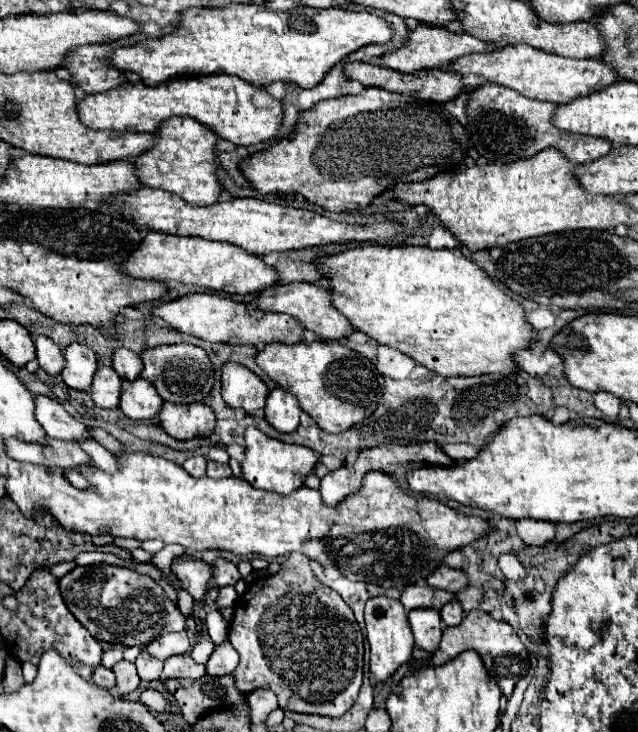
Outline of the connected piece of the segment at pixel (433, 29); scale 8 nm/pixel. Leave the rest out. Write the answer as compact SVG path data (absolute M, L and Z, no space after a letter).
M424 24L424 26L418 26L412 30L408 42L398 52L382 56L380 64L386 64L388 68L398 68L400 72L416 72L422 68L448 68L454 60L458 60L462 56L468 56L474 52L478 52L478 54L492 52L494 48L496 48L494 44L474 38L470 34L454 34L454 32L448 32L446 28Z

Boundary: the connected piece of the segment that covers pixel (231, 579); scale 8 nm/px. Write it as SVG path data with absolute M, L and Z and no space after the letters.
M216 558L216 562L210 566L210 570L212 570L212 578L210 578L210 582L206 584L208 590L212 590L212 588L222 588L222 586L226 586L226 584L236 584L236 580L240 580L238 568L236 568L236 564L232 564L230 560Z

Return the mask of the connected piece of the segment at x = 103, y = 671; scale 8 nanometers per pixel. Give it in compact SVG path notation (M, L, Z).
M98 666L94 670L94 674L92 674L92 682L98 684L98 686L102 686L102 688L106 688L106 690L112 690L114 684L116 684L116 678L114 678L112 670L108 670L104 666Z

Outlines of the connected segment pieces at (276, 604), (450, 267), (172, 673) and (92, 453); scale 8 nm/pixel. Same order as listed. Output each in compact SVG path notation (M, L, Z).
M292 552L278 574L252 582L236 600L228 640L240 654L240 664L232 676L242 694L250 694L256 688L268 688L278 694L282 710L320 716L342 716L358 698L364 654L360 626L342 596L312 574L310 558L300 552Z
M362 246L362 248L352 248L346 250L338 256L320 260L320 264L324 266L324 274L332 280L332 290L334 290L334 306L338 310L342 310L342 314L352 322L352 326L364 334L368 334L372 340L376 340L378 344L384 346L392 346L396 350L402 350L404 354L408 354L410 358L414 358L418 364L424 364L426 368L442 374L442 376L482 376L482 374L514 374L518 372L518 364L514 362L514 354L518 350L526 350L530 348L536 330L532 328L532 324L526 318L526 310L512 300L508 294L504 294L504 290L500 290L500 286L484 272L482 266L478 266L476 262L468 260L462 256L460 250L432 250L426 246Z
M190 654L171 656L164 661L162 678L202 678L206 674L204 664L196 664Z
M76 440L76 444L80 444L80 448L92 458L94 466L98 466L102 470L118 468L116 460L114 460L114 454L108 452L106 448L102 448L98 442L94 442L94 440Z

